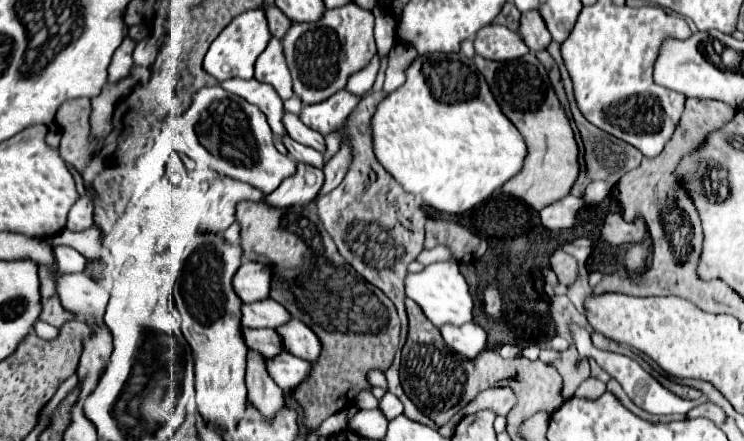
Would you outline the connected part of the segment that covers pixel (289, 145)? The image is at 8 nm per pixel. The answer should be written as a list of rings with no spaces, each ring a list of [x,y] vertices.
[[[281,136],[281,142],[285,144],[289,156],[291,156],[295,162],[305,162],[305,164],[323,168],[323,156],[321,156],[321,152],[317,152],[317,150],[313,150],[313,148],[309,148],[309,146],[303,146],[303,144],[291,140],[289,136]]]

